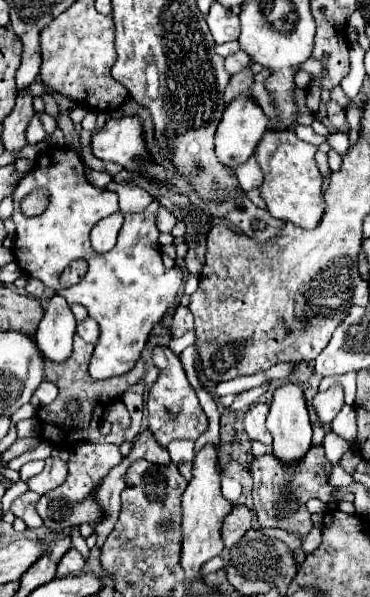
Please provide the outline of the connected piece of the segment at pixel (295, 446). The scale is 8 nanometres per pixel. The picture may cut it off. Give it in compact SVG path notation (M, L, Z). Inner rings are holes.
M284 383L282 387L278 387L274 391L266 427L274 437L272 447L274 447L274 455L278 455L278 459L282 459L284 463L296 463L298 459L302 459L302 455L306 455L306 451L310 449L310 443L312 443L312 425L310 425L304 389L300 385Z

